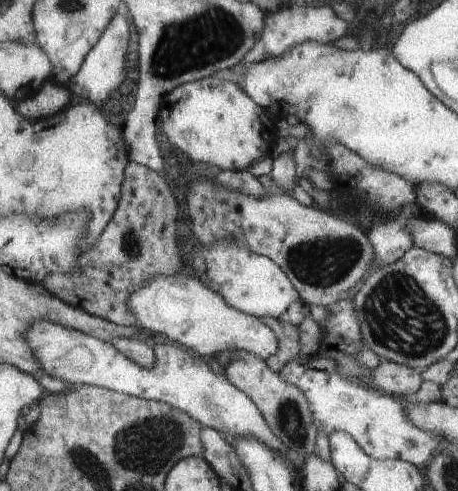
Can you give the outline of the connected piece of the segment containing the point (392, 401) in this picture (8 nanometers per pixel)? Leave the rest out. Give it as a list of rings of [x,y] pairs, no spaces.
[[[303,354],[293,357],[278,370],[279,376],[297,387],[307,399],[312,423],[317,430],[325,430],[328,436],[334,432],[349,434],[363,452],[378,461],[399,459],[424,470],[442,437],[413,426],[405,416],[404,400],[389,394],[382,395],[375,388],[367,389],[358,381],[350,381],[339,372],[319,370],[310,366],[309,358]]]

